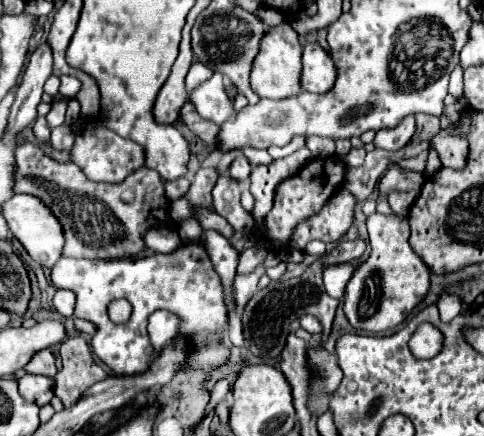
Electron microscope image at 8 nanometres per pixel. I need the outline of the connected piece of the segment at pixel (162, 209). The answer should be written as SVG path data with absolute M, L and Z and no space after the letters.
M20 144L16 148L16 162L18 162L18 172L16 172L16 194L34 194L44 200L60 216L60 222L64 224L64 234L68 236L66 246L64 246L64 256L70 258L102 258L102 260L112 260L112 258L128 258L136 256L138 252L144 250L142 234L156 224L158 220L168 220L168 200L164 198L164 184L158 172L152 172L150 168L142 166L130 176L126 176L118 184L110 182L92 182L84 176L84 172L74 164L74 162L56 162L48 156L44 156L40 146L32 144Z

